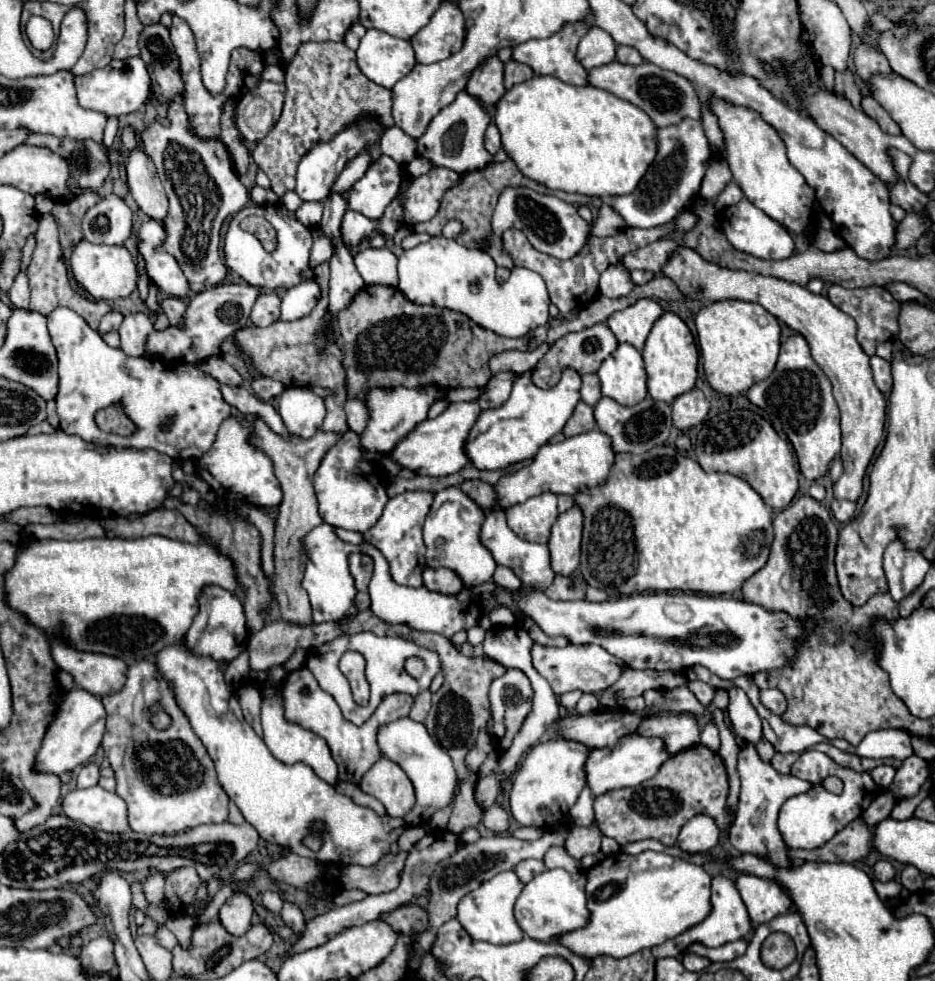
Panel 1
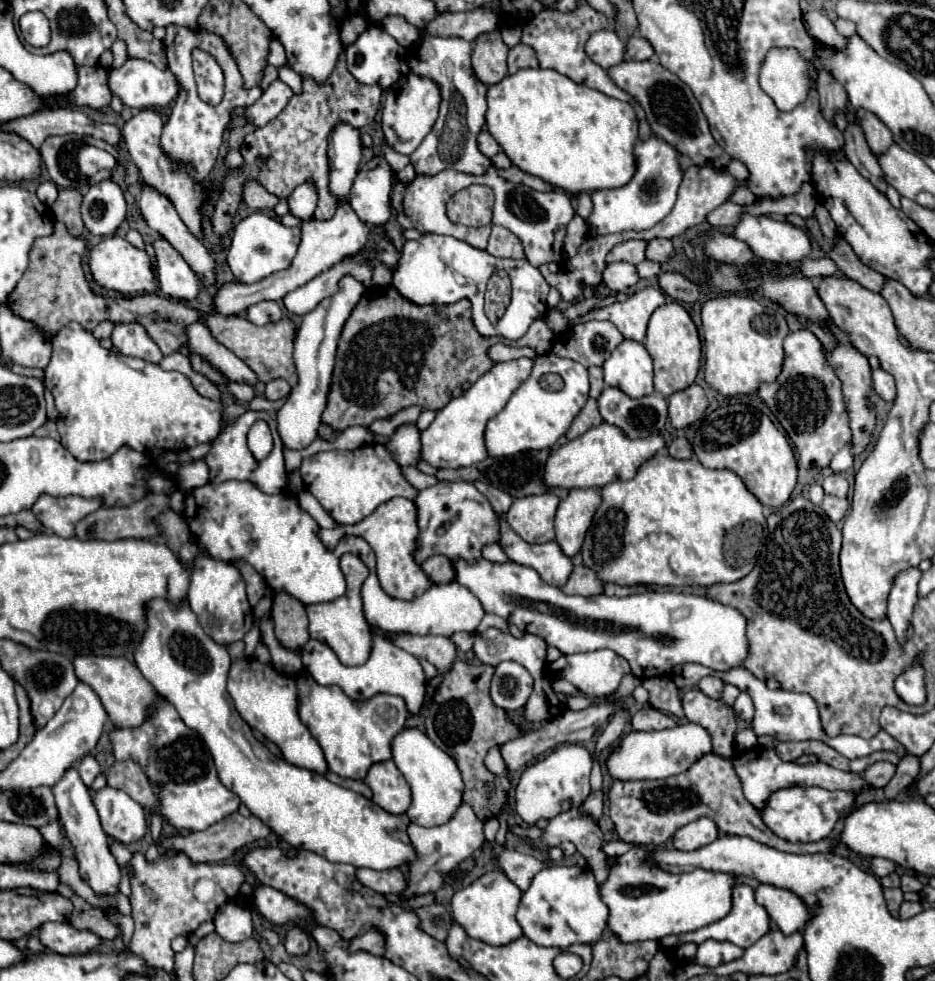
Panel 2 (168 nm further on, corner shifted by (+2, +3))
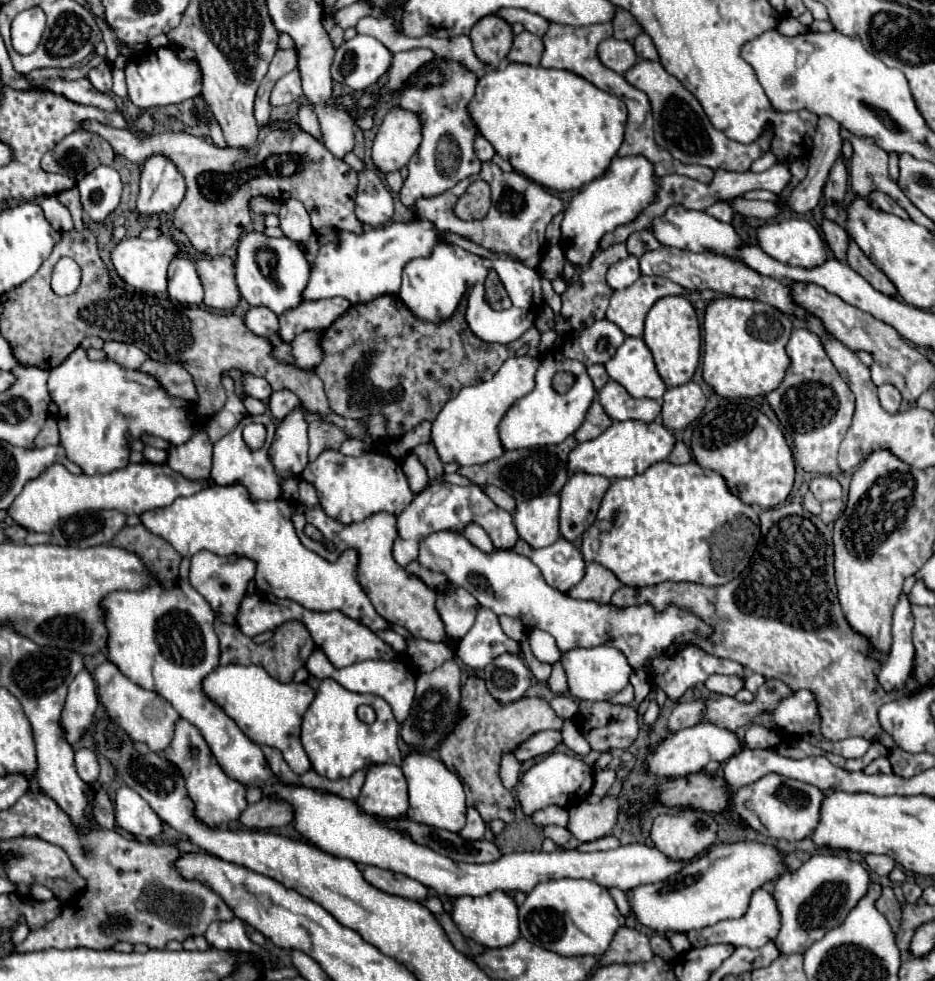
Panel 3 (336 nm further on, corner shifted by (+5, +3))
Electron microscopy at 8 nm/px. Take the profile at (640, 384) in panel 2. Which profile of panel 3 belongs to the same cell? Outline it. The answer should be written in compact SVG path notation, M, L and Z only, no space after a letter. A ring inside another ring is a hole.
M627 337L611 361L605 363L607 375L623 385L631 397L661 399L667 391L659 377L649 347L641 337Z

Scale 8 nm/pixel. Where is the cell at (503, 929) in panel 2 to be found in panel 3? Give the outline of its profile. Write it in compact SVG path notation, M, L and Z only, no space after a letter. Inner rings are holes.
M491 891L483 897L457 897L453 903L451 917L457 929L485 947L507 947L519 939L519 921L517 921L517 903L505 891Z

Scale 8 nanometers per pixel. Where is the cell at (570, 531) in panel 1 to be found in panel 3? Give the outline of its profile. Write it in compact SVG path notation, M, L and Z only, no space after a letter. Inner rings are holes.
M571 475L561 489L559 529L567 541L581 537L593 523L611 481L601 475Z

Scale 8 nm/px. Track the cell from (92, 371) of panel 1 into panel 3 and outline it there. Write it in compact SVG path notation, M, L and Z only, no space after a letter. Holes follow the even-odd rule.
M77 347L61 365L49 371L47 387L49 387L49 395L53 403L58 407L57 424L61 433L61 445L65 447L67 459L77 463L85 475L111 473L121 467L127 467L131 443L141 439L143 435L161 437L169 441L171 445L183 445L193 435L197 435L203 427L197 415L191 413L189 401L171 397L155 377L139 369L125 369L111 359L89 361L83 347Z

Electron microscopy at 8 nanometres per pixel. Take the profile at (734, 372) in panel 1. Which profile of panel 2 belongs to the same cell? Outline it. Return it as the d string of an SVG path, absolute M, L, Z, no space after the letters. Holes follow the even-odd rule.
M722 295L702 305L704 377L722 395L750 395L762 383L772 383L782 371L782 341L790 333L778 305L762 305L752 297Z

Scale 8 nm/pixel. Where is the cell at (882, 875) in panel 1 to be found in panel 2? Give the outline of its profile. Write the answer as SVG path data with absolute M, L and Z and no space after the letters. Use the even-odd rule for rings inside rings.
M882 857L872 859L872 871L876 877L886 877L886 875L894 873L894 869L896 869L896 863L890 859L882 859Z

